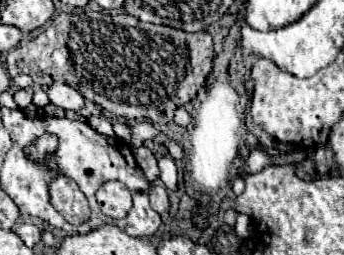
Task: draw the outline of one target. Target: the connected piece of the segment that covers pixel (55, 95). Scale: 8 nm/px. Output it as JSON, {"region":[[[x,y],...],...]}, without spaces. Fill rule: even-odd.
{"region":[[[58,81],[52,83],[48,89],[48,97],[50,97],[50,103],[54,103],[56,107],[62,107],[62,109],[78,111],[84,107],[84,97],[66,83],[58,83]]]}

